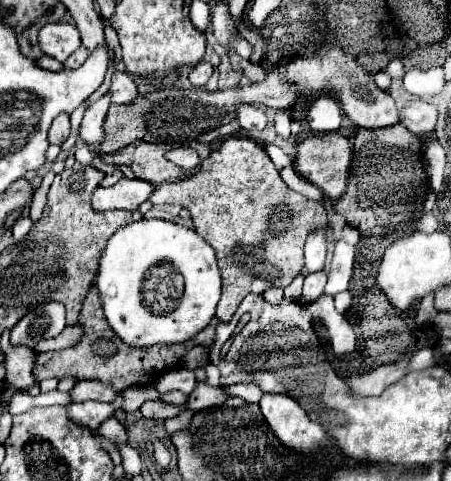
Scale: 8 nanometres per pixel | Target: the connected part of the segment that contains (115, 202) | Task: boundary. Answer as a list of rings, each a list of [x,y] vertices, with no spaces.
[[[122,177],[116,185],[104,189],[98,187],[92,193],[92,207],[96,211],[110,211],[110,209],[124,209],[136,211],[156,189],[156,185],[140,179],[126,179]]]

